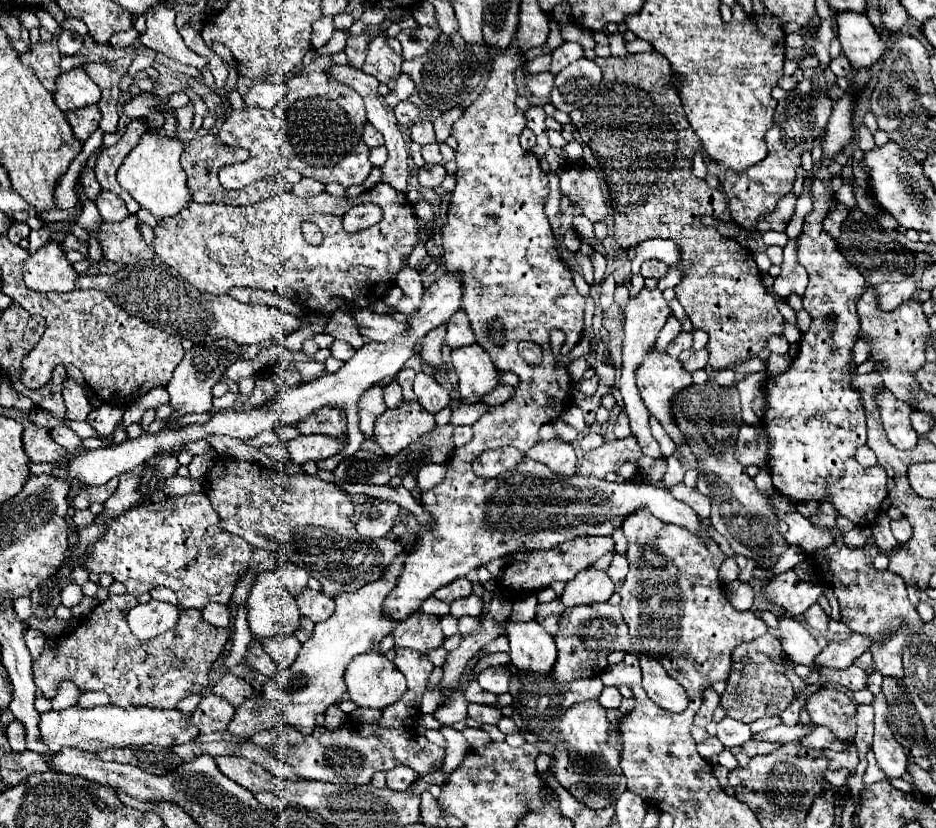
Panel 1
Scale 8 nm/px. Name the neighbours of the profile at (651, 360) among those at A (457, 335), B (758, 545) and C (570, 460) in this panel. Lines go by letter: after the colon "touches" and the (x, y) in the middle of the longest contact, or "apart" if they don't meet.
A: apart
B: touches (674, 416)
C: apart

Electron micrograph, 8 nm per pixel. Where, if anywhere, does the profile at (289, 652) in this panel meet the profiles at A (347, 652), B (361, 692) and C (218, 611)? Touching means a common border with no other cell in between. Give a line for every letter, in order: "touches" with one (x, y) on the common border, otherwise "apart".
A: touches (294, 660)
B: apart
C: apart

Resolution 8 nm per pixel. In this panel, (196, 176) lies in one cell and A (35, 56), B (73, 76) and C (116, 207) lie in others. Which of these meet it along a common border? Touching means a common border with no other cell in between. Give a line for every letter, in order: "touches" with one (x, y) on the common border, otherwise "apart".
A: apart
B: apart
C: apart

